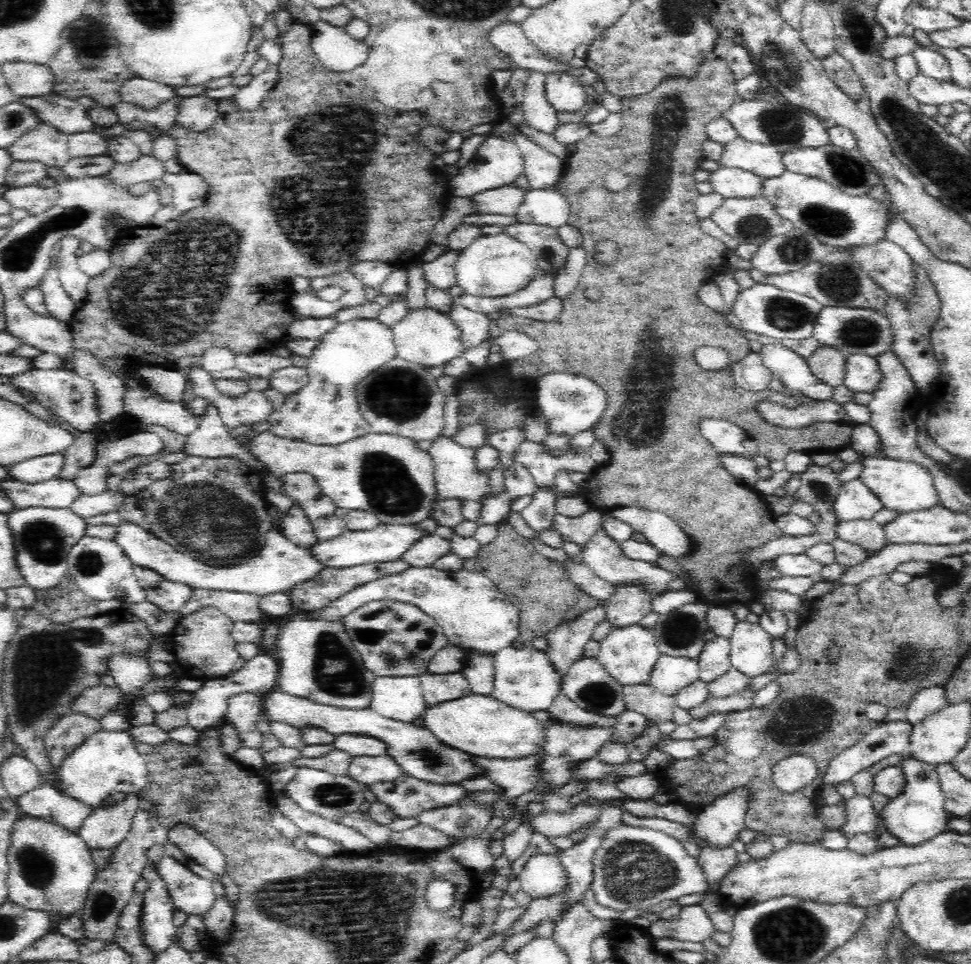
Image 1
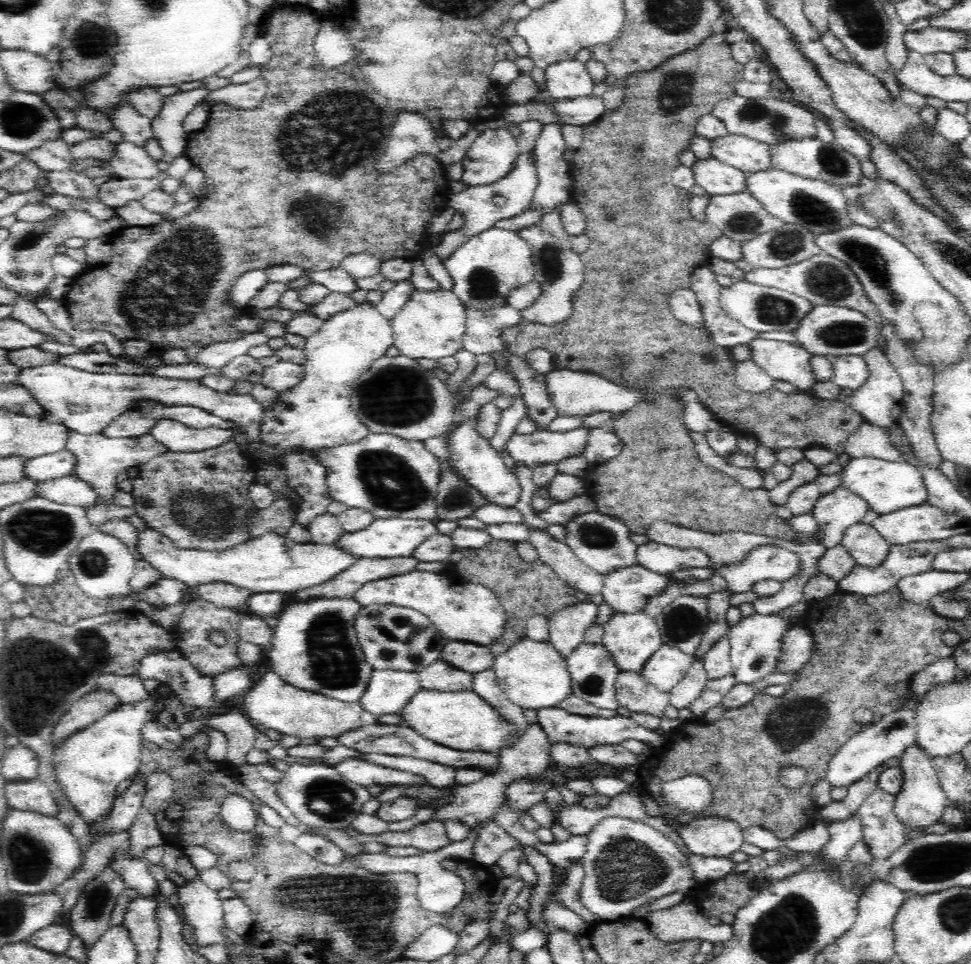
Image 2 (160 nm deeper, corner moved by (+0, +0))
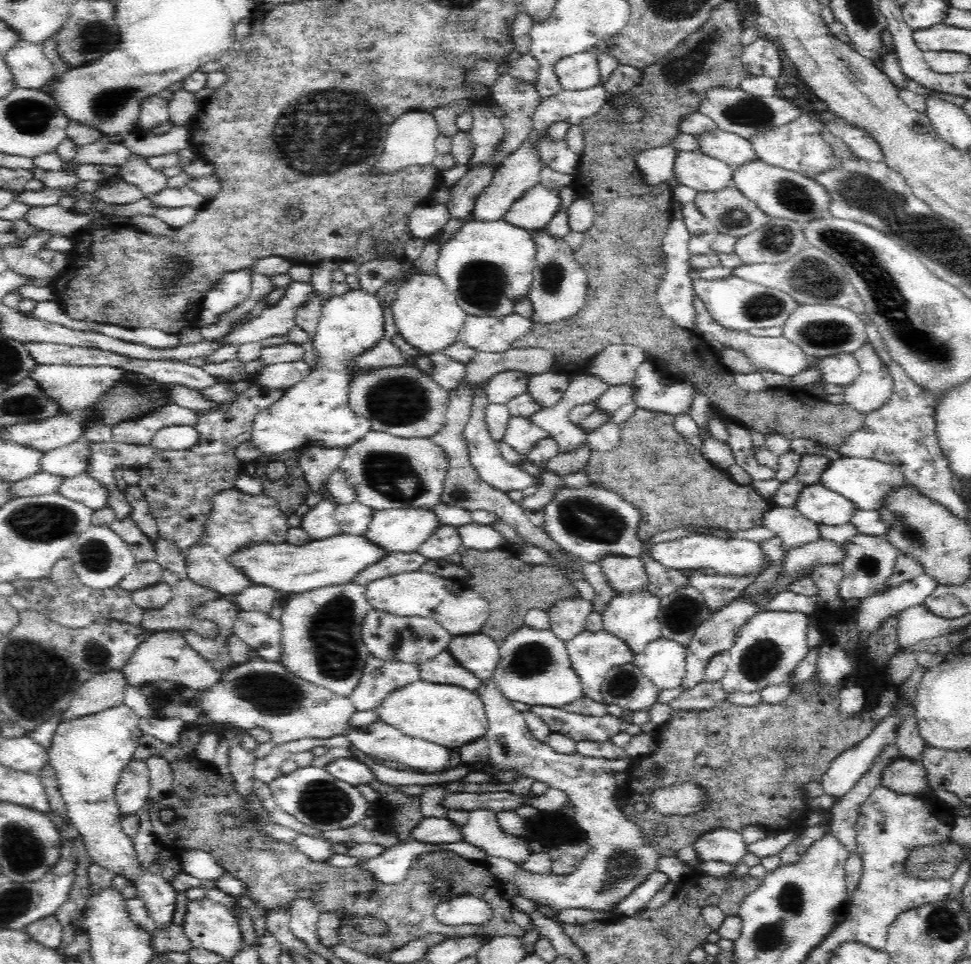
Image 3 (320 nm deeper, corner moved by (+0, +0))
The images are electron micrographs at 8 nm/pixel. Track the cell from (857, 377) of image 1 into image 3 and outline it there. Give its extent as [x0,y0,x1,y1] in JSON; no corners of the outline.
[818,353,861,386]

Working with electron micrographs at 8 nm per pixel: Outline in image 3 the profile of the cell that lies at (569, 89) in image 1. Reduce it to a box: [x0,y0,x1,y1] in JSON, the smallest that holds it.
[554,51,600,90]

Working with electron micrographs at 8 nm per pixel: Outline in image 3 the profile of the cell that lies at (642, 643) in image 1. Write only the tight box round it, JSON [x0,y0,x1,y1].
[602,590,661,657]

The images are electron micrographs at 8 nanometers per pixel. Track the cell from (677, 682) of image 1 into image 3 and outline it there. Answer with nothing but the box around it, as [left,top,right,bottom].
[633,637,686,691]

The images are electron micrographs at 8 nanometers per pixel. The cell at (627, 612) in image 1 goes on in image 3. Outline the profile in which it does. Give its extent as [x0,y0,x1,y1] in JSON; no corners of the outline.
[600,556,648,596]

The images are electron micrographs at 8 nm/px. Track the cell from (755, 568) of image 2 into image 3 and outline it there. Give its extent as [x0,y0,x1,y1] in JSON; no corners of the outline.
[647,534,770,576]

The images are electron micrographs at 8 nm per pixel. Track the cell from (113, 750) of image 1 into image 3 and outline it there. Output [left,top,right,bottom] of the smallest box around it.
[48,705,177,930]

